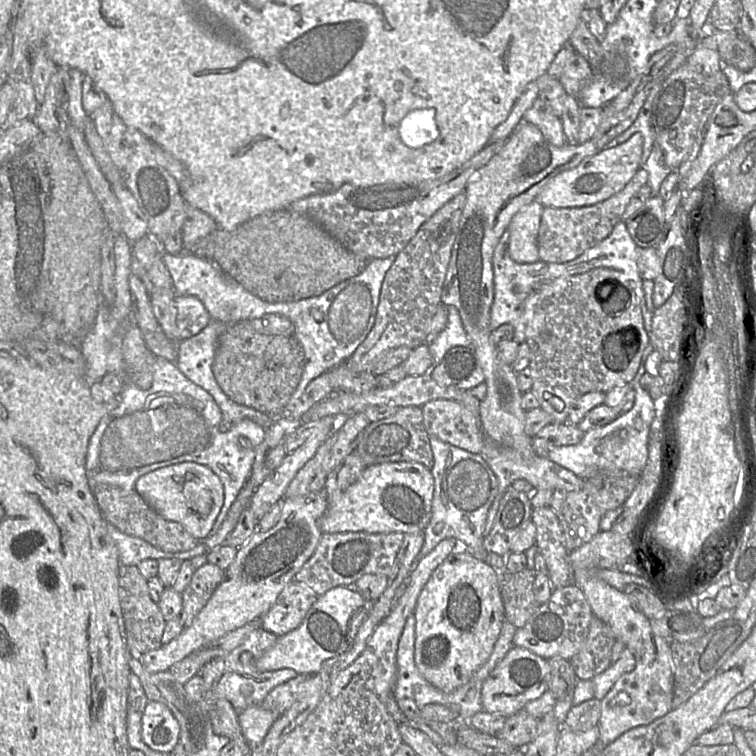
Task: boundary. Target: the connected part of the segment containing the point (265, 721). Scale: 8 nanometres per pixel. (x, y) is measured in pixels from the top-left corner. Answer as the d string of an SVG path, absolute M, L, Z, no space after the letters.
M255 705L240 712L238 717L242 733L252 750L263 742L279 715Z

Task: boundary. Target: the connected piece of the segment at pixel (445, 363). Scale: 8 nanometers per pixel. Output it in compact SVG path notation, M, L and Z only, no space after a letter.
M471 345L451 348L442 361L432 367L429 374L440 386L455 386L463 390L470 390L485 380Z

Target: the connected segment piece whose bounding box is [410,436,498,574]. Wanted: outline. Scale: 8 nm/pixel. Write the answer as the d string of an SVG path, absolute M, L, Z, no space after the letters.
M429 436L433 452L434 465L431 473L434 477L432 516L424 530L424 543L418 557L411 566L411 572L419 561L431 552L442 540L455 538L461 548L467 548L474 557L486 560L489 552L484 548L484 527L489 508L498 493L498 481L480 454L474 454Z

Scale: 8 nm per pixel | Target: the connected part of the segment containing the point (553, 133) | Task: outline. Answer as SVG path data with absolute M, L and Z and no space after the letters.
M539 97L524 113L524 120L536 125L544 137L557 147L563 146L566 141L562 120Z

